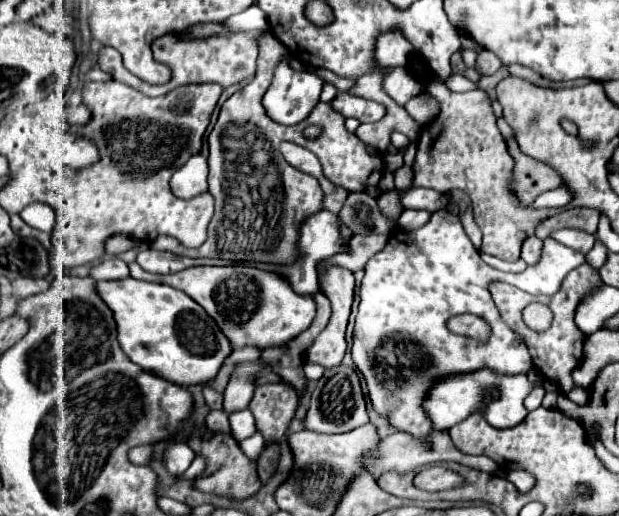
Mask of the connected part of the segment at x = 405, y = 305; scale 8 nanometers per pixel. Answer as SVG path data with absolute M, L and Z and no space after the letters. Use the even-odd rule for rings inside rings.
M446 210L434 212L430 222L424 228L418 228L414 232L404 232L404 230L392 232L384 250L380 250L374 258L370 258L364 268L366 274L364 274L362 286L360 286L360 306L358 306L356 326L354 326L354 340L352 340L354 342L352 360L366 378L372 408L380 416L384 416L388 420L388 424L394 426L398 432L406 432L418 440L424 440L430 434L434 434L434 426L430 424L426 410L422 410L422 398L426 400L426 388L430 388L430 384L434 384L434 380L438 380L438 376L446 376L446 372L474 372L476 368L494 368L494 372L510 372L510 376L518 374L518 372L528 372L532 368L528 348L526 348L524 340L502 322L494 302L490 300L488 284L492 280L500 280L500 282L508 282L520 290L526 290L528 294L550 296L550 294L558 292L564 276L572 268L580 266L584 260L586 260L584 254L574 252L572 248L566 248L564 244L558 244L556 240L548 238L548 240L544 240L542 258L536 266L528 266L520 274L500 272L482 262L478 250L474 248L474 244L470 242L470 238L466 236L466 232L462 228L460 218ZM464 312L476 314L476 316L488 320L488 324L492 326L492 336L486 344L478 344L472 338L454 336L448 332L446 320L454 314L464 314Z

